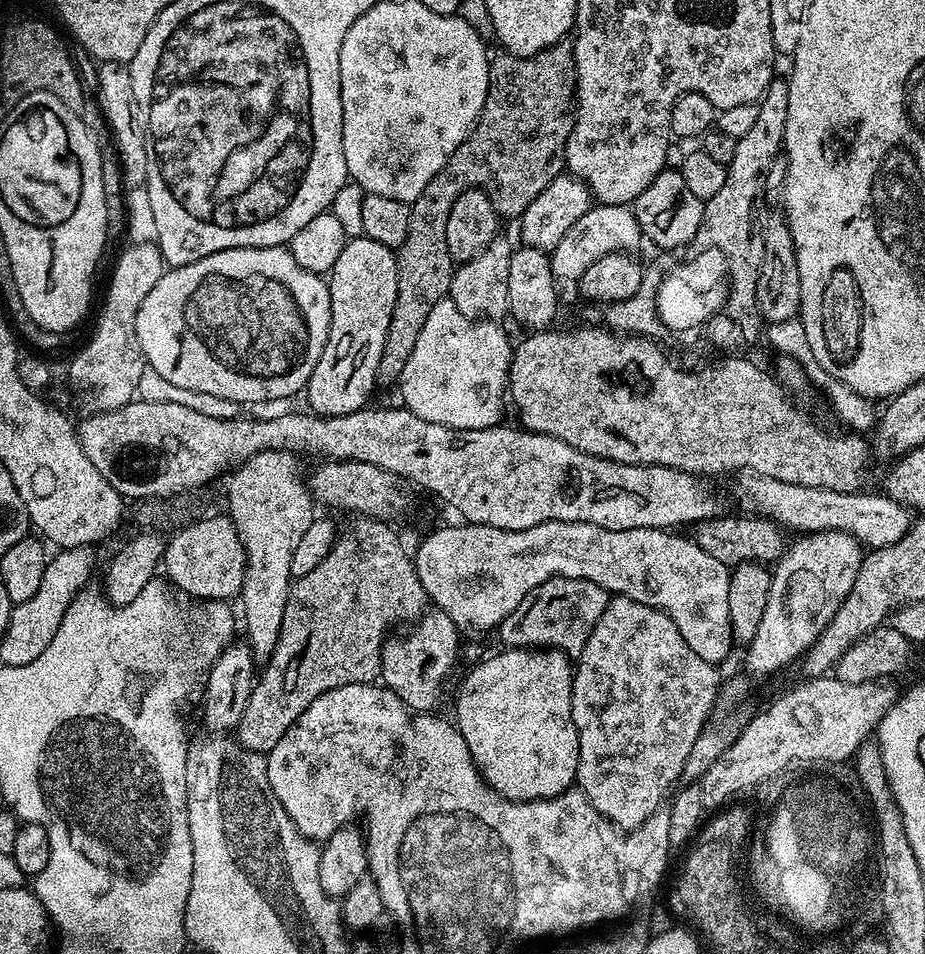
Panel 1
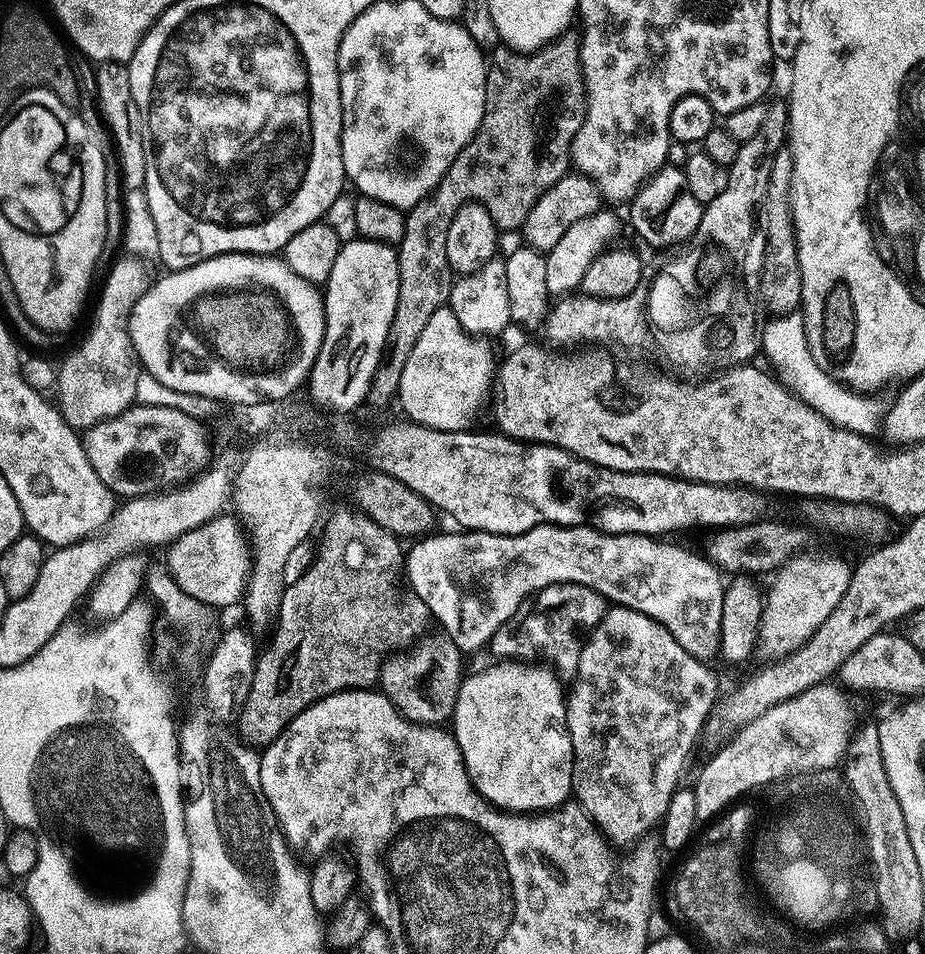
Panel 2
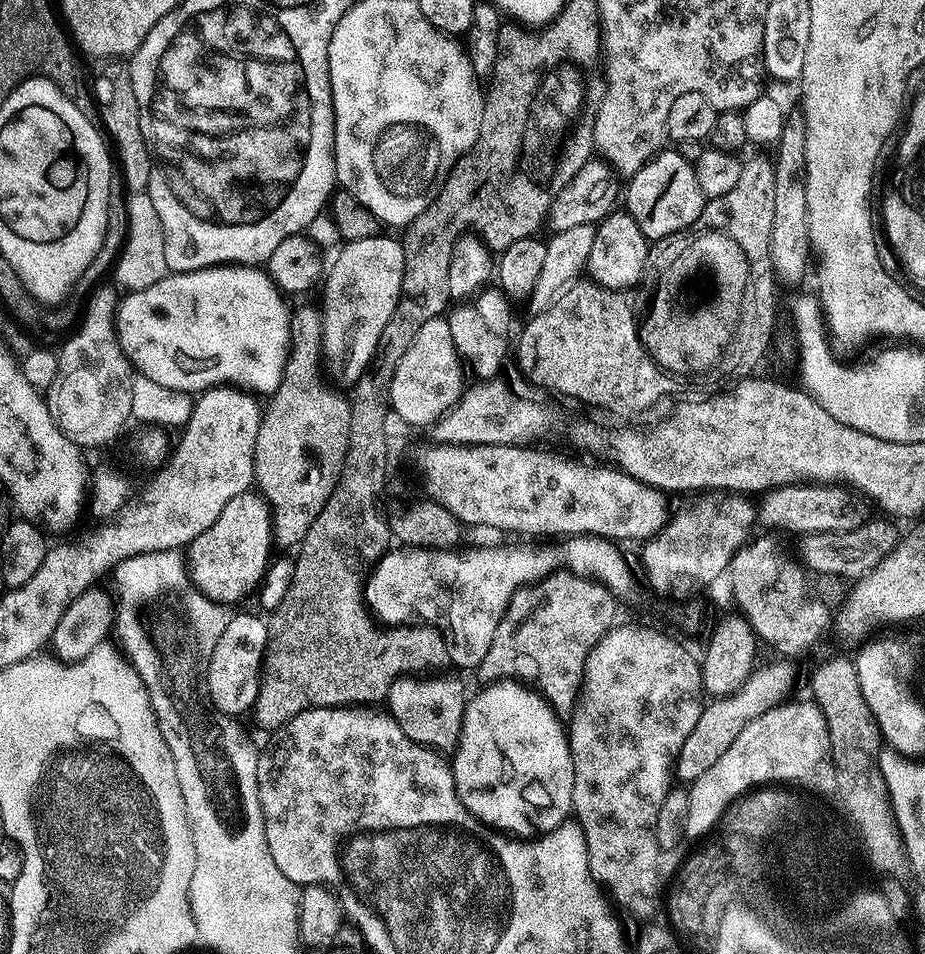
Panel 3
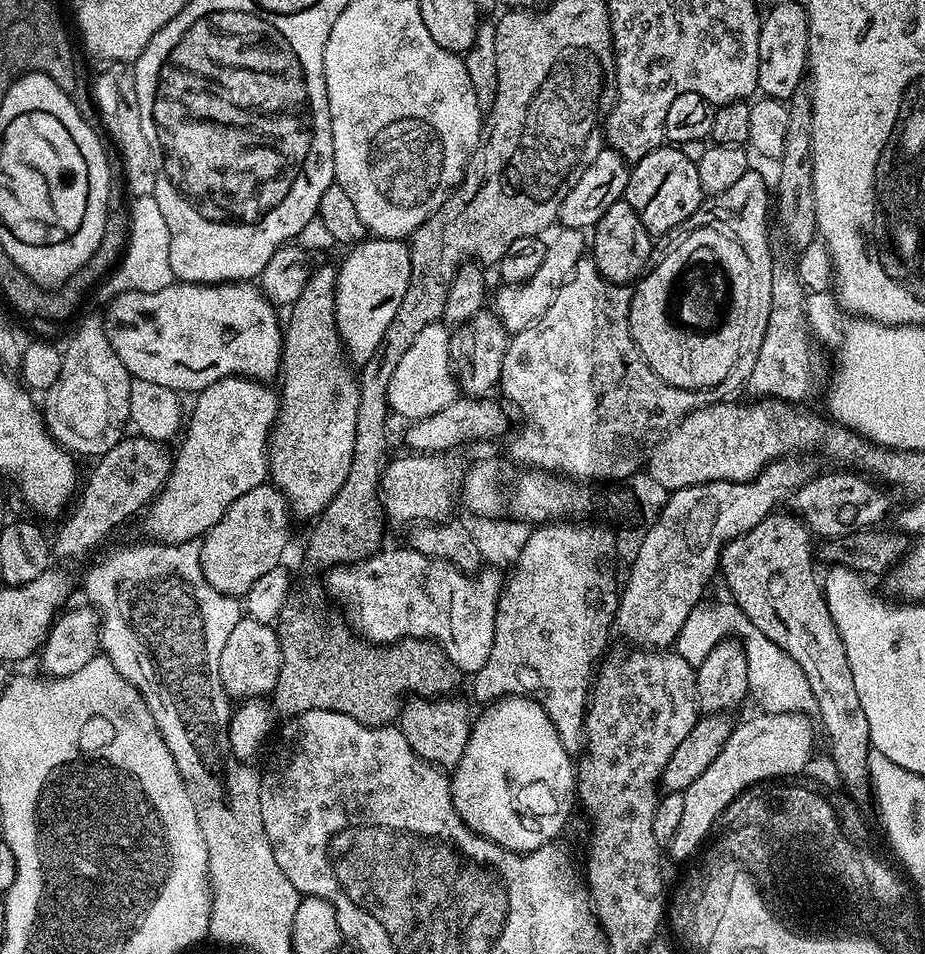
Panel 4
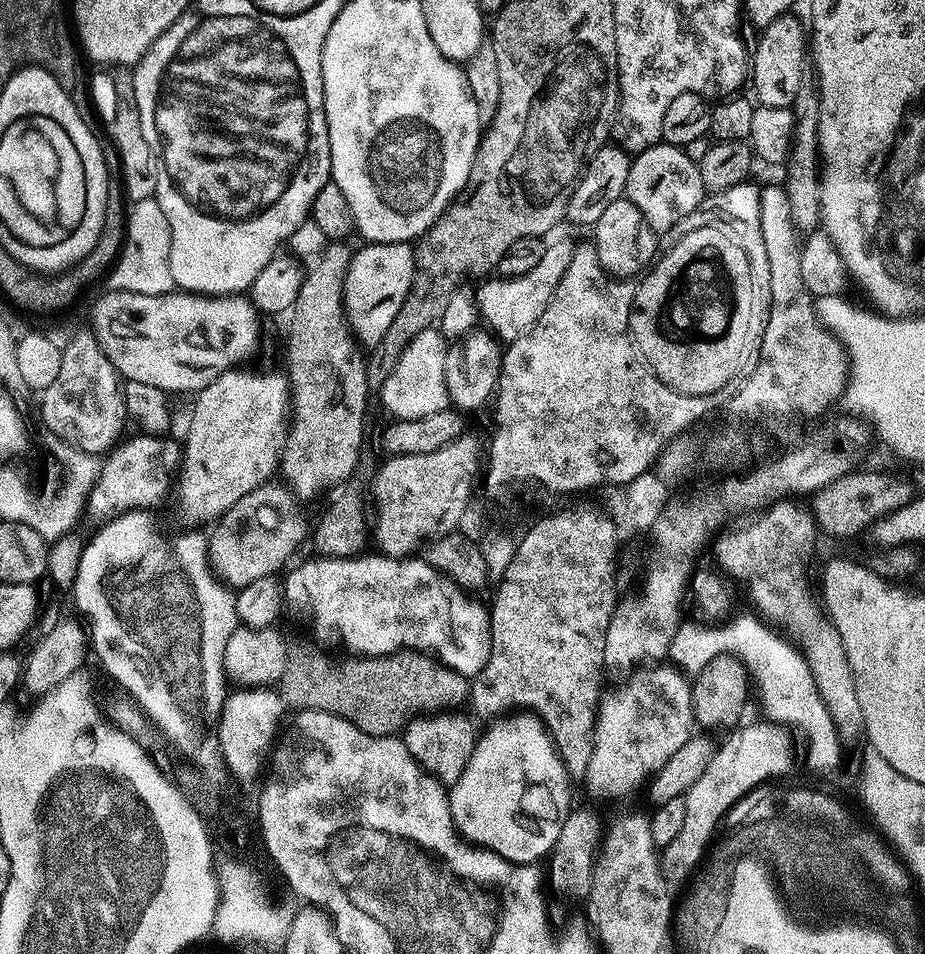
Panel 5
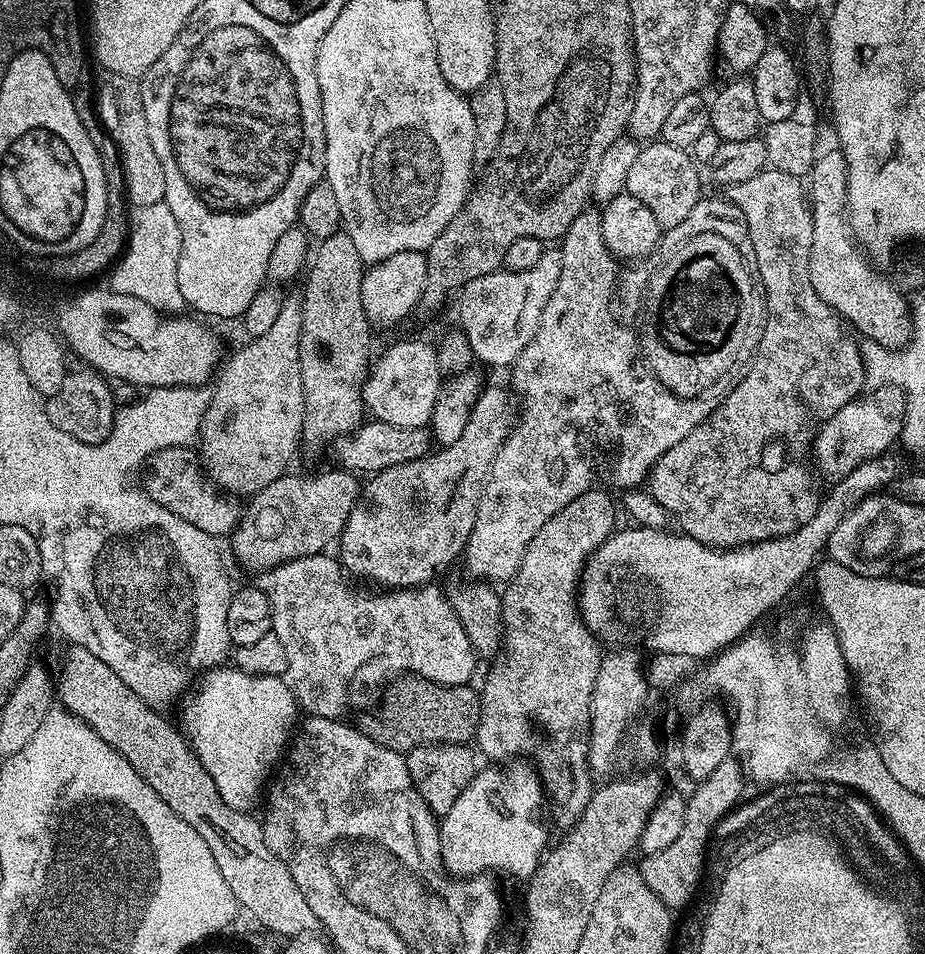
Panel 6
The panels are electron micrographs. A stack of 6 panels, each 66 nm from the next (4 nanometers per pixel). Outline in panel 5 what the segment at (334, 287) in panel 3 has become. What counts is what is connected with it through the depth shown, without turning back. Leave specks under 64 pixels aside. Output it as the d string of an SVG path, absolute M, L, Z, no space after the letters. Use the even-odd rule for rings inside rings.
M368 244L352 253L352 265L344 283L344 308L348 311L353 335L364 346L382 342L382 334L402 310L416 273L416 249L406 244Z

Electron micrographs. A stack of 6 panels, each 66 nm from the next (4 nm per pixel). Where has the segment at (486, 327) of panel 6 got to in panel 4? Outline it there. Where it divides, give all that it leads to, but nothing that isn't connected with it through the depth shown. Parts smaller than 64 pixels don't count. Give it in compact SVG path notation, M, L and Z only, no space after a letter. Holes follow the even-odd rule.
M561 227L556 241L551 241L546 250L546 258L542 258L542 266L538 266L538 274L527 280L525 284L501 287L496 296L496 312L500 315L499 323L505 333L515 334L528 328L554 302L558 290L572 277L574 266L586 256L586 232L583 228Z

